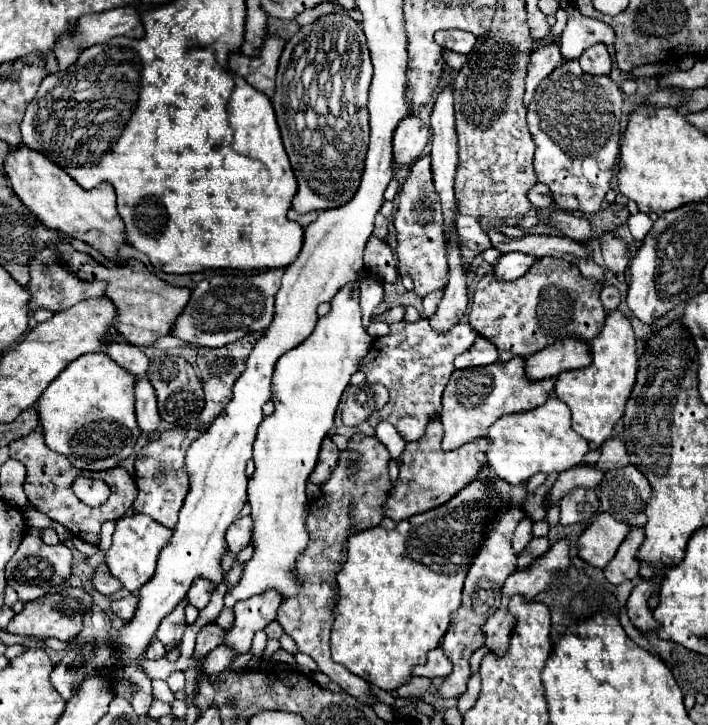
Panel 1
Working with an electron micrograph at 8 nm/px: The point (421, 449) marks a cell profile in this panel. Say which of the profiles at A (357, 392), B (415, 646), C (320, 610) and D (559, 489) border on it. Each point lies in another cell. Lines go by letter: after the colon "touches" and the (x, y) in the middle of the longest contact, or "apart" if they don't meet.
A: apart
B: touches (439, 505)
C: touches (385, 500)
D: apart

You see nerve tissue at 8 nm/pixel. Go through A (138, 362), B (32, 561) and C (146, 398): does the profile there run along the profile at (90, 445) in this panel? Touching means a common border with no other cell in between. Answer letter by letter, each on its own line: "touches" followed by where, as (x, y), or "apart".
A: touches (119, 365)
B: apart
C: touches (134, 406)

